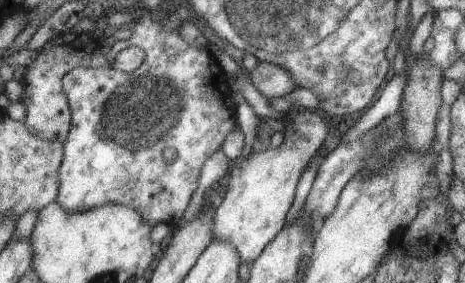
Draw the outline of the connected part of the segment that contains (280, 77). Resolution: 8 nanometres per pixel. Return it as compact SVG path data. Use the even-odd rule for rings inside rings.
M258 61L252 70L248 70L248 78L253 86L267 99L284 96L288 90L294 90L294 80L280 66Z

